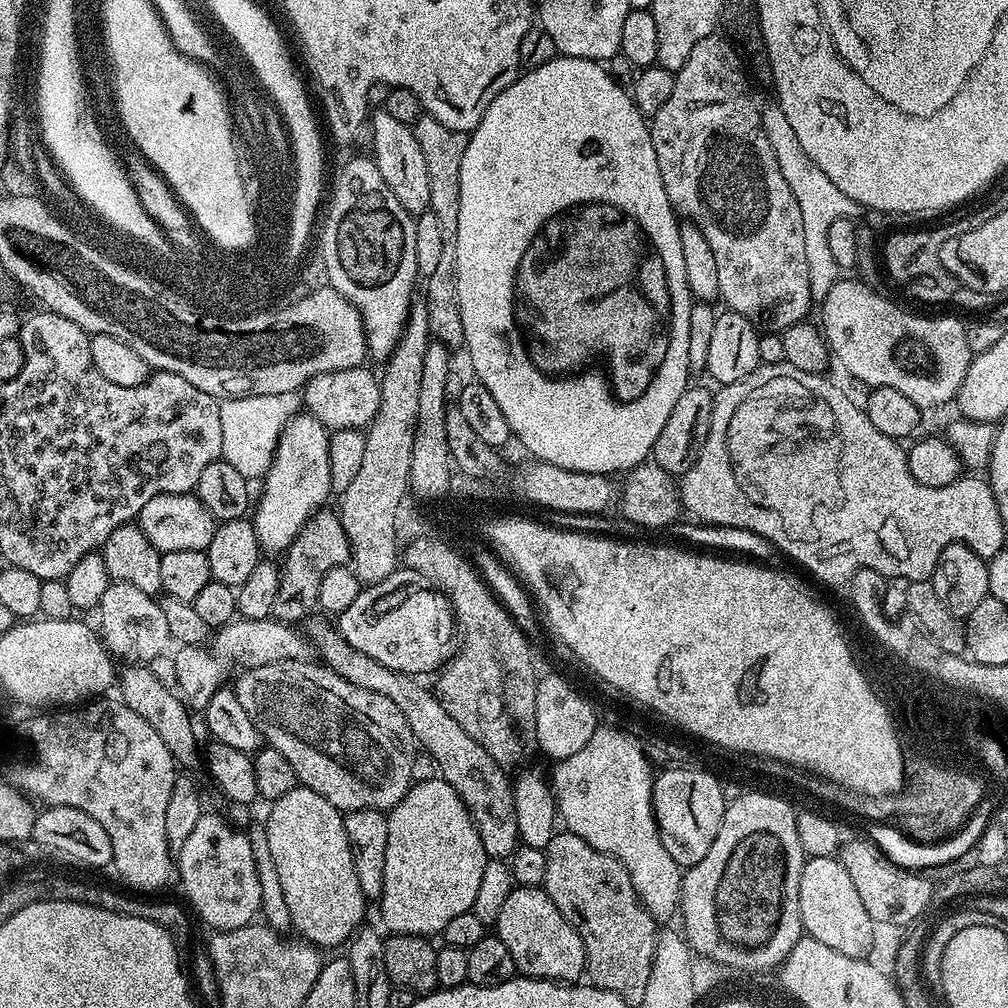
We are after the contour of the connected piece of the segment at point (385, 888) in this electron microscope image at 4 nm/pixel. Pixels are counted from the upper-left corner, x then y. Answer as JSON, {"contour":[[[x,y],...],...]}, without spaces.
{"contour":[[[443,778],[435,779],[417,779],[402,802],[387,813],[386,878],[382,880],[378,907],[385,926],[389,928],[387,931],[397,936],[436,938],[453,918],[458,918],[458,914],[471,912],[478,885],[482,882],[482,870],[486,870],[490,859],[462,798],[458,798]]]}

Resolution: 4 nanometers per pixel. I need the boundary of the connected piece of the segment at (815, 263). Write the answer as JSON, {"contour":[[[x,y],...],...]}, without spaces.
{"contour":[[[771,103],[760,108],[762,130],[766,130],[766,139],[770,146],[774,146],[774,158],[778,158],[778,170],[782,170],[782,178],[790,182],[790,190],[794,190],[794,198],[798,198],[798,210],[802,210],[802,238],[806,238],[806,266],[810,270],[810,290],[813,301],[822,302],[842,276],[842,270],[838,262],[834,262],[830,251],[830,226],[838,218],[859,217],[862,205],[854,202],[850,194],[842,194],[842,190],[838,190],[838,186],[834,186],[834,182],[826,178],[826,170],[818,170],[810,154],[802,150],[802,142],[798,142],[798,134],[794,134],[779,103]]]}

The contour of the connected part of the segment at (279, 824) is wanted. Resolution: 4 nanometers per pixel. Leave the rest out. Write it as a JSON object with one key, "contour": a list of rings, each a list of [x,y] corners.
{"contour":[[[297,786],[290,794],[282,794],[271,805],[266,817],[271,857],[274,858],[275,869],[278,870],[282,892],[285,894],[286,907],[292,919],[291,927],[300,932],[299,935],[309,944],[321,950],[347,945],[357,928],[361,927],[366,901],[362,894],[362,886],[358,886],[358,874],[354,874],[354,858],[352,847],[346,838],[344,817],[339,808],[335,808],[322,794],[314,794],[314,790]]]}

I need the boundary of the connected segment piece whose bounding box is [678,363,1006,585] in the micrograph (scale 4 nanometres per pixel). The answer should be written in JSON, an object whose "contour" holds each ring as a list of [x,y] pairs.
{"contour":[[[761,364],[759,368],[746,378],[733,384],[723,385],[715,393],[712,401],[712,417],[710,430],[706,434],[706,442],[701,444],[696,461],[678,480],[680,503],[685,513],[693,512],[697,521],[705,525],[722,527],[740,527],[754,534],[761,535],[773,544],[776,550],[784,551],[792,560],[797,560],[812,576],[817,576],[824,584],[844,584],[851,581],[858,570],[869,568],[878,570],[885,578],[897,576],[903,582],[928,580],[938,566],[938,558],[942,550],[951,544],[965,544],[974,550],[982,559],[989,561],[994,554],[1001,552],[1006,546],[1006,529],[1002,524],[1002,514],[998,510],[998,502],[992,493],[992,486],[987,479],[976,474],[964,474],[960,479],[950,482],[950,486],[922,486],[914,474],[910,474],[908,454],[905,445],[899,440],[882,434],[882,430],[874,427],[874,422],[864,413],[859,403],[855,404],[836,384],[831,384],[824,376],[806,374],[806,370],[798,370],[789,364]]]}

